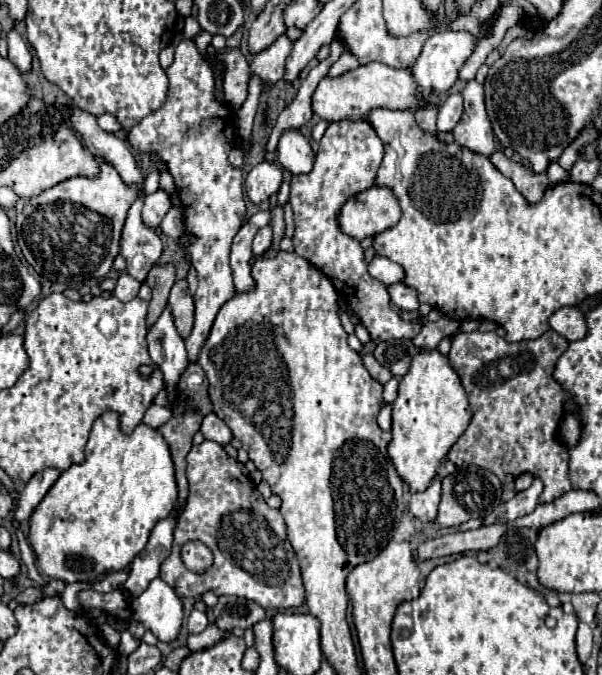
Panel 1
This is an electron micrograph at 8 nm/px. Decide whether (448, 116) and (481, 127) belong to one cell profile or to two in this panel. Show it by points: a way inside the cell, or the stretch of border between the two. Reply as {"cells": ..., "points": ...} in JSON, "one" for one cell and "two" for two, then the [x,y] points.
{"cells":"two","points":[[452,132],[453,128],[457,126],[459,120],[461,119],[461,116],[463,115],[464,96],[461,91]]}

